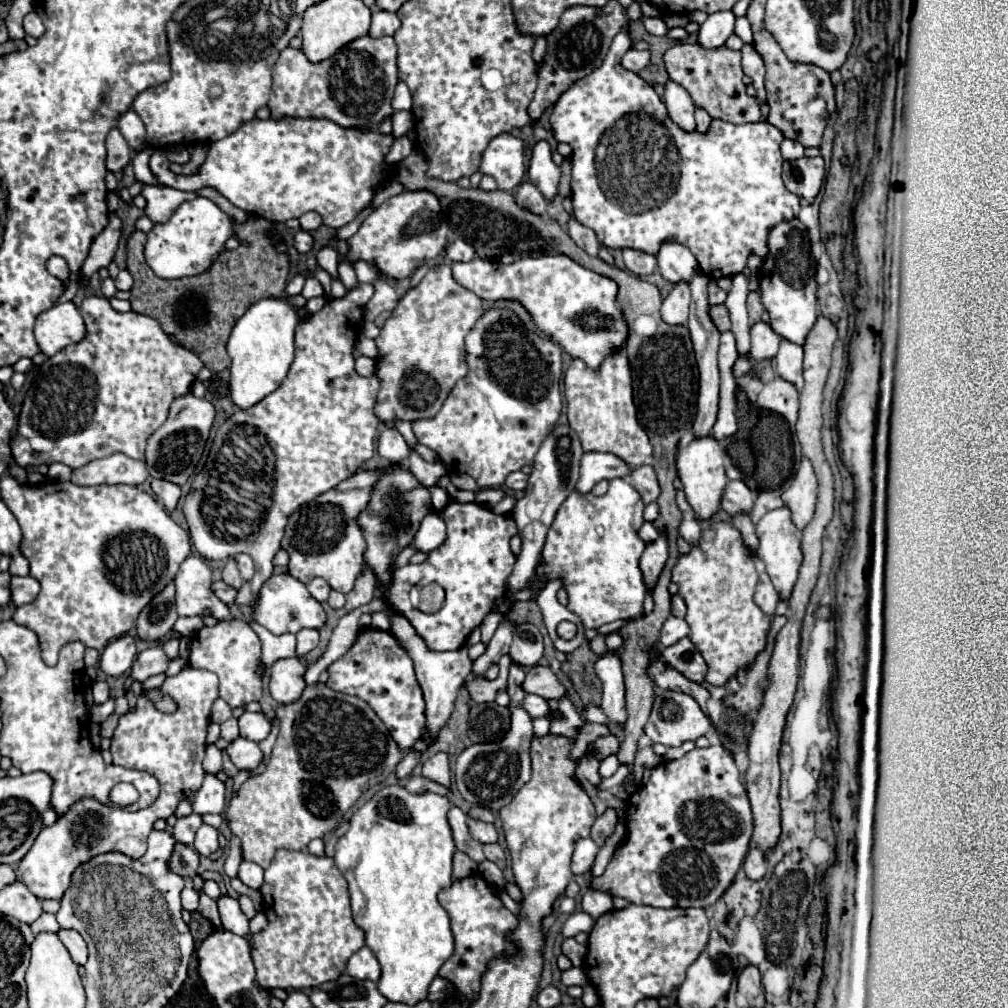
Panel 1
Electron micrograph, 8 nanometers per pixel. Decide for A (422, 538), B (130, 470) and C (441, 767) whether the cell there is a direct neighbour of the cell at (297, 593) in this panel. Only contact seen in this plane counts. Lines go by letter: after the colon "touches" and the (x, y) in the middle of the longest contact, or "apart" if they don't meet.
A: apart
B: apart
C: apart

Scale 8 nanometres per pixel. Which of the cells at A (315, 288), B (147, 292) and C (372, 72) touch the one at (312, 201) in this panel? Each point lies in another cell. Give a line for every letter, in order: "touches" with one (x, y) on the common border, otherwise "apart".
A: apart
B: touches (263, 218)
C: touches (326, 119)

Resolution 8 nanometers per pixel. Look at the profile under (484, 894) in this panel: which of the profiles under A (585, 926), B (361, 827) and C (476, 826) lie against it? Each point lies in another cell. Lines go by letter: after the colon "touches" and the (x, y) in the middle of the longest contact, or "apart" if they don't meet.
A: apart
B: touches (449, 924)
C: apart

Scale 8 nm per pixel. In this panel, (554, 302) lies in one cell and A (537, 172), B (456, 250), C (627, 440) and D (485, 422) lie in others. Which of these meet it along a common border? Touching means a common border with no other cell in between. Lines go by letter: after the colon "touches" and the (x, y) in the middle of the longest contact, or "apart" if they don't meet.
A: apart
B: touches (463, 261)
C: touches (600, 364)
D: touches (555, 344)

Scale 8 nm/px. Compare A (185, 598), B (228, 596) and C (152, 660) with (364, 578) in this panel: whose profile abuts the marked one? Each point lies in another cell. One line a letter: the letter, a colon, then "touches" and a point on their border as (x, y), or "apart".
A: apart
B: apart
C: apart

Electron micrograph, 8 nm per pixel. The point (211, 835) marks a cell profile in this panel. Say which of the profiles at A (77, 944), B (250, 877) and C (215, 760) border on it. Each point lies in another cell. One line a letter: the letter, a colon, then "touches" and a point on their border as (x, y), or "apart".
A: apart
B: apart
C: apart

